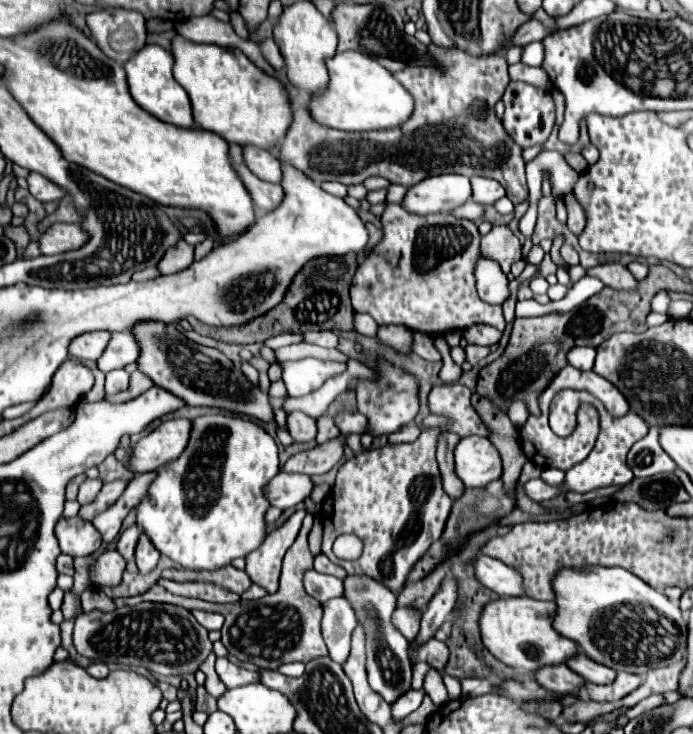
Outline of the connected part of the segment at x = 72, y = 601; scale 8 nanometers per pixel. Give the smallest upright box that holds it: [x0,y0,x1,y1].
[62,592,80,620]

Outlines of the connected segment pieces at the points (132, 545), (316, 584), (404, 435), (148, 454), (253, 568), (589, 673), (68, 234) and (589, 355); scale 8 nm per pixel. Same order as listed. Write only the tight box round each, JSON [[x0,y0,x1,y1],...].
[[118,526,140,562],[304,570,344,604],[388,424,420,444],[126,420,190,474],[246,508,306,592],[568,652,616,684],[38,224,86,254],[568,346,596,370]]

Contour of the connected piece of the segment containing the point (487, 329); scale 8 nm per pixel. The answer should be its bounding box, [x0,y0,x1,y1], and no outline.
[462,326,502,346]

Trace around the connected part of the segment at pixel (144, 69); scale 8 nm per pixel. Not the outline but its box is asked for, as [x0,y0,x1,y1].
[124,44,194,128]

